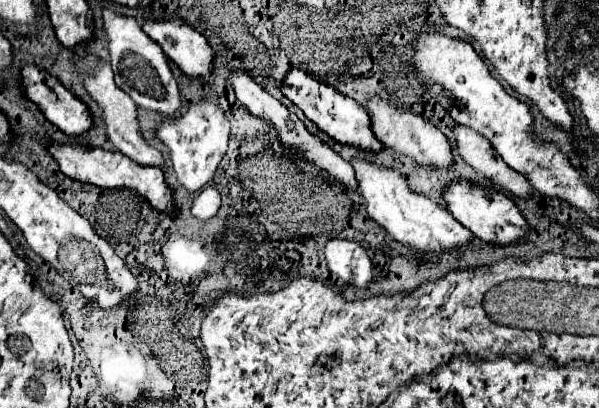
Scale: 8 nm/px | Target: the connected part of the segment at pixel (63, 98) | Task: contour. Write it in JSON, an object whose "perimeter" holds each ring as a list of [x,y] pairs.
{"perimeter":[[[27,66],[23,70],[23,88],[25,88],[27,98],[41,108],[41,112],[47,116],[47,120],[53,122],[65,134],[79,136],[79,134],[85,134],[85,132],[89,132],[89,130],[95,128],[93,116],[91,116],[89,108],[77,96],[73,96],[67,88],[63,88],[63,84],[57,82],[55,76],[39,70],[37,66]]]}

